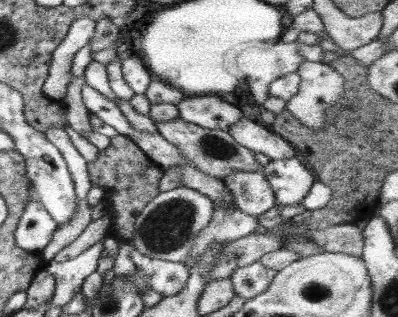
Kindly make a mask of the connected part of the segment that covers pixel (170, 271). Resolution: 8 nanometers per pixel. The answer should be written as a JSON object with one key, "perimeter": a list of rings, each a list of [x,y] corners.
{"perimeter":[[[137,248],[129,252],[129,257],[134,267],[144,273],[148,287],[163,296],[177,295],[189,279],[189,269],[185,264],[150,258]]]}

